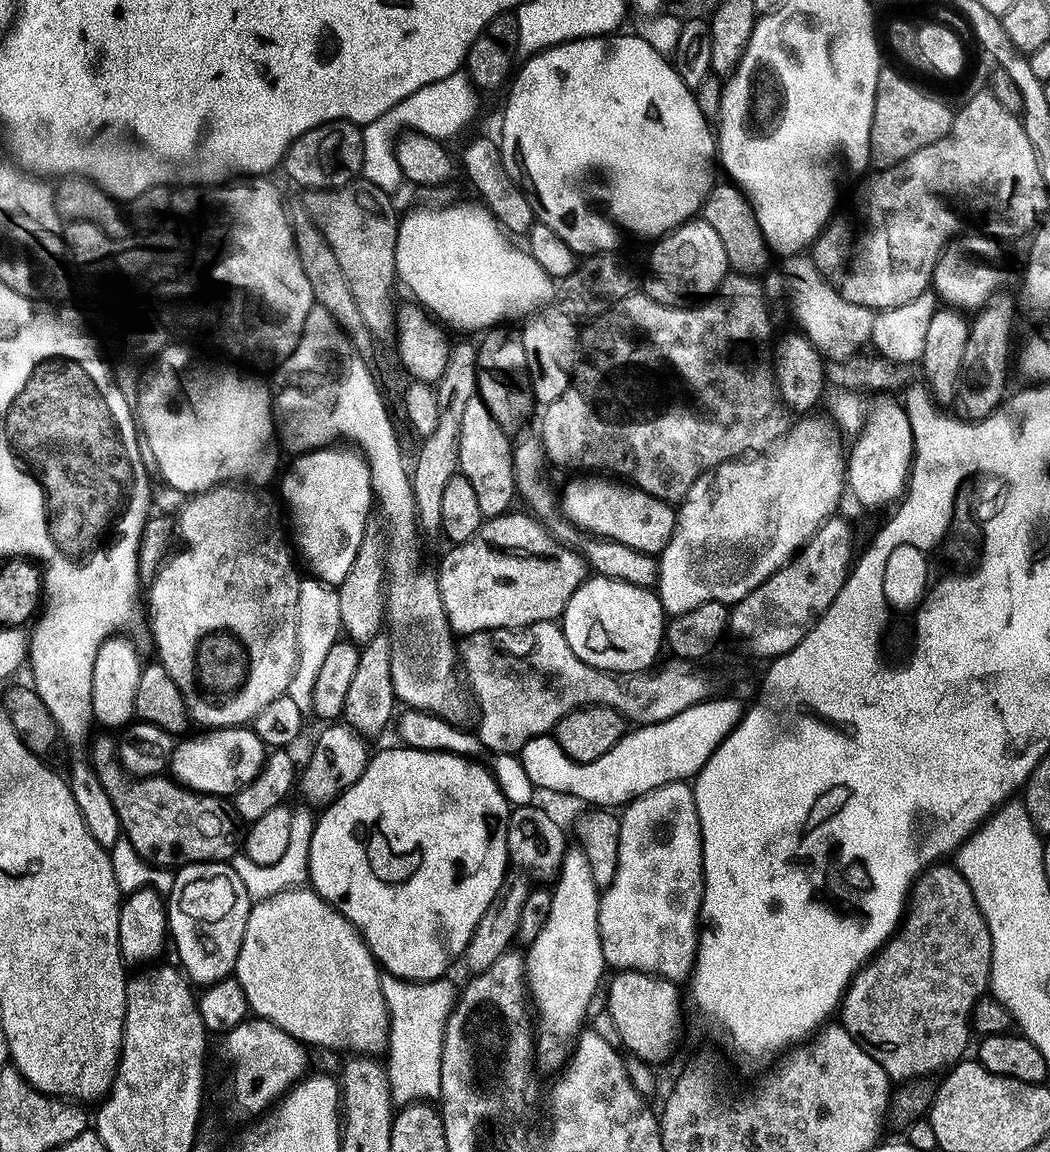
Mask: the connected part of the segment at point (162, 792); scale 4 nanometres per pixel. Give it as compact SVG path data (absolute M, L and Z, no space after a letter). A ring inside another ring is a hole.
M102 734L91 741L92 756L90 763L95 770L98 781L109 795L117 812L120 831L127 838L144 860L160 870L172 870L186 864L215 864L231 861L242 848L242 820L236 815L233 805L222 796L208 796L204 792L196 792L173 780L171 775L146 776L137 778L128 775L120 765L116 754L117 741L111 735Z

